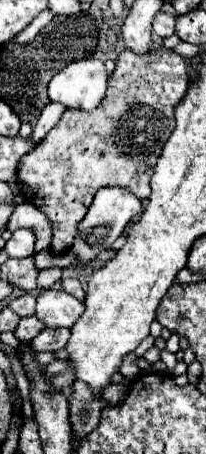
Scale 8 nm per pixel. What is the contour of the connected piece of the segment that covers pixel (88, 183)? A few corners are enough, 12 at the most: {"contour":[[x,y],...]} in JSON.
{"contour":[[178,53],[116,59],[102,103],[66,109],[22,157],[26,201],[76,239],[100,187],[150,197],[174,107]]}

